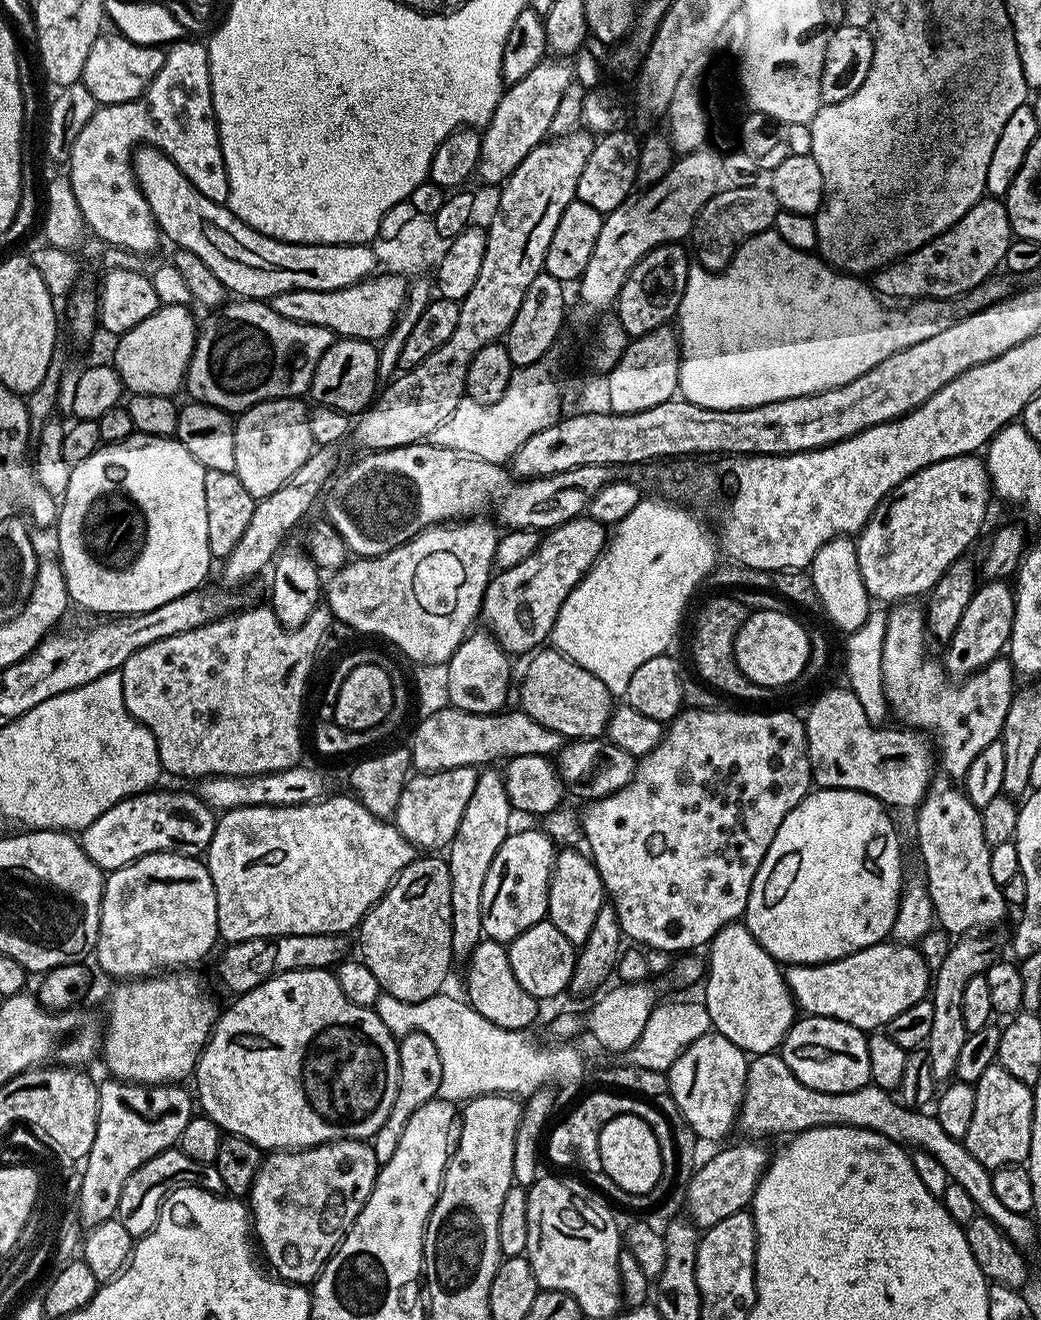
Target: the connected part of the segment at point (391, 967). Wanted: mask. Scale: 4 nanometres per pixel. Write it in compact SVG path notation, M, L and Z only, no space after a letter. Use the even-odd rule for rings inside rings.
M420 854L411 860L389 886L386 894L364 915L358 925L360 932L360 952L363 962L370 966L374 978L378 978L381 989L387 995L402 1002L422 1002L431 996L441 995L448 971L454 965L450 946L450 870L447 859L440 854Z

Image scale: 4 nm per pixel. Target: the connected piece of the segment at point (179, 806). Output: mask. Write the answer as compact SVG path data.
M156 791L139 792L110 806L106 814L94 818L94 822L83 829L79 841L90 862L110 873L155 852L178 852L181 856L194 857L207 853L210 838L214 838L217 813L208 808L195 791Z

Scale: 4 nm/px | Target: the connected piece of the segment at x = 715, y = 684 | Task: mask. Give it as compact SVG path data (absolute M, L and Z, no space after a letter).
M732 596L710 597L696 612L696 625L692 628L692 664L696 667L695 675L709 689L737 696L740 700L760 700L766 696L766 689L761 684L750 682L750 678L742 674L734 654L736 635L749 614L750 608Z

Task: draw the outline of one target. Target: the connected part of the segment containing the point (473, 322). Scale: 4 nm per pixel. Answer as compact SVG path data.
M584 130L549 139L530 150L530 154L526 154L526 158L522 158L522 162L518 162L518 166L508 175L499 189L500 201L496 204L496 213L493 214L492 221L486 224L486 258L482 258L478 282L474 282L474 290L470 290L470 294L466 294L466 298L459 301L460 313L454 334L450 334L450 338L442 342L442 346L438 346L438 350L434 350L430 358L418 362L418 366L401 371L391 381L393 384L385 392L383 389L364 410L359 417L360 424L358 420L358 427L354 432L354 440L356 436L357 442L364 450L401 448L407 444L427 441L434 434L434 429L440 423L446 422L450 414L454 414L454 406L458 406L458 402L465 399L466 370L474 354L478 354L478 350L488 344L497 343L507 333L510 322L514 322L514 314L518 314L518 306L522 306L526 289L542 271L550 238L554 236L554 229L558 226L558 218L562 218L562 210L566 210L566 206L570 206L570 202L576 199L578 178L582 178L582 170L592 152L593 143L593 137Z

